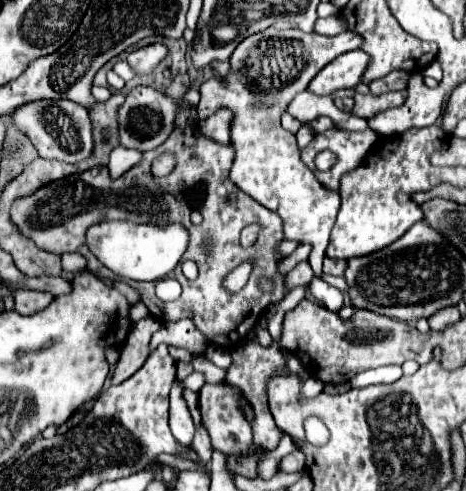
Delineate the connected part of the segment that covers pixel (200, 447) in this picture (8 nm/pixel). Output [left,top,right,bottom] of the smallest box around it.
[191,427,211,463]

